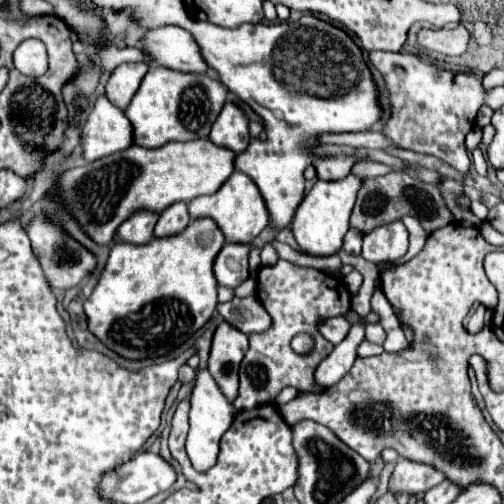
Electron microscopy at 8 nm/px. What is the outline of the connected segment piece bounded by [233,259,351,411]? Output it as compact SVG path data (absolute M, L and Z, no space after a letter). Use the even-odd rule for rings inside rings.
M279 259L271 267L259 269L257 297L269 311L273 327L265 333L249 335L249 351L245 353L239 369L239 397L233 403L237 411L251 411L251 407L255 405L273 403L273 399L283 387L295 387L297 391L313 391L313 373L317 365L335 347L319 333L319 321L345 313L351 303L351 295L341 279L315 269L293 267L283 259ZM301 331L311 333L315 337L315 349L305 357L293 353L289 345L293 335Z

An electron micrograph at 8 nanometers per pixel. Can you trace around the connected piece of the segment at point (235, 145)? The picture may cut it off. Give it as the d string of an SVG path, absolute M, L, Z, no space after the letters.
M225 103L223 111L219 113L219 119L213 123L209 139L215 145L221 145L233 153L243 153L249 143L249 119L235 103Z

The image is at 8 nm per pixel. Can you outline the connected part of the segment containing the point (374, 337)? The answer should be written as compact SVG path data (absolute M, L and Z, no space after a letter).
M365 323L365 335L367 335L367 341L377 343L377 345L381 345L381 343L385 341L385 331L383 331L379 325Z

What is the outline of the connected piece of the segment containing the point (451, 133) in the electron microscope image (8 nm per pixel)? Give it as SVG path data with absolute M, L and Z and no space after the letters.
M371 51L369 53L369 65L379 69L387 81L389 87L389 101L391 101L391 117L383 127L383 133L393 139L395 145L403 149L413 149L419 153L427 153L433 157L439 157L441 161L449 163L461 173L469 173L471 159L467 155L465 147L465 135L475 127L475 117L479 107L485 101L485 91L481 87L481 81L471 73L453 73L439 69L435 65L427 65L415 55L403 55L403 53L391 53L391 51Z

